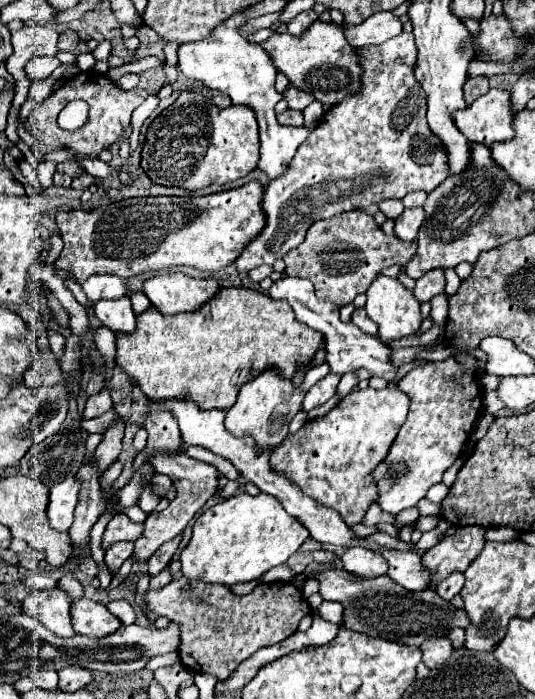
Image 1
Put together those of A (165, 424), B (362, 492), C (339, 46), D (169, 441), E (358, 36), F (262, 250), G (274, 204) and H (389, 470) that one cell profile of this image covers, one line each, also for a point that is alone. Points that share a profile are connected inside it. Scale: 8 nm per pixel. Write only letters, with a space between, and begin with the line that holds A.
A D
B
C
E
F G
H

